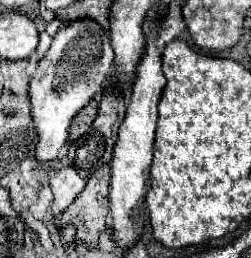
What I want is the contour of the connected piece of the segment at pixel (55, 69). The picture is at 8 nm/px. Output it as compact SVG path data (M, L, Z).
M92 20L72 22L62 26L52 40L46 56L38 62L38 70L30 80L30 104L32 120L36 126L36 160L40 164L50 164L58 160L60 148L68 138L68 128L72 118L92 100L96 92L102 92L112 74L114 52L110 48L110 38Z

